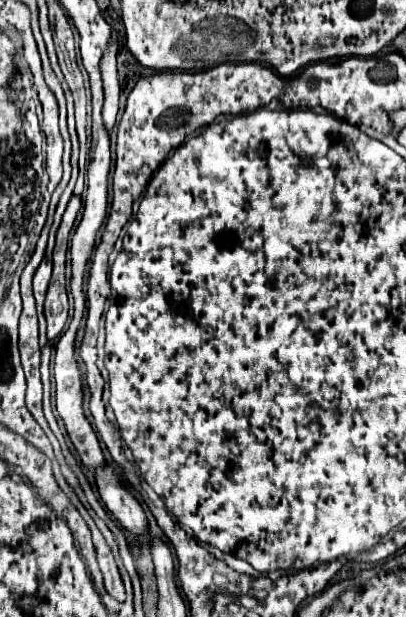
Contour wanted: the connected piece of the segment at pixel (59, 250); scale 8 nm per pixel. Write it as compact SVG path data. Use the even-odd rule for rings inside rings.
M77 195L71 197L67 203L67 209L63 213L63 221L57 231L57 245L53 251L53 277L47 289L45 299L45 319L47 319L47 337L53 341L67 323L67 291L65 291L65 255L67 255L67 239L71 233L71 227L75 223L75 217L81 209L81 199Z

